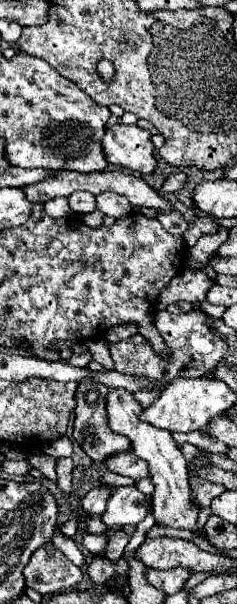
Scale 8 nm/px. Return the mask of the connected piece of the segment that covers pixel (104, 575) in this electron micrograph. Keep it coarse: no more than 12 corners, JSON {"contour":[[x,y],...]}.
{"contour":[[95,557],[85,573],[93,585],[105,587],[117,575],[129,577],[123,557]]}

